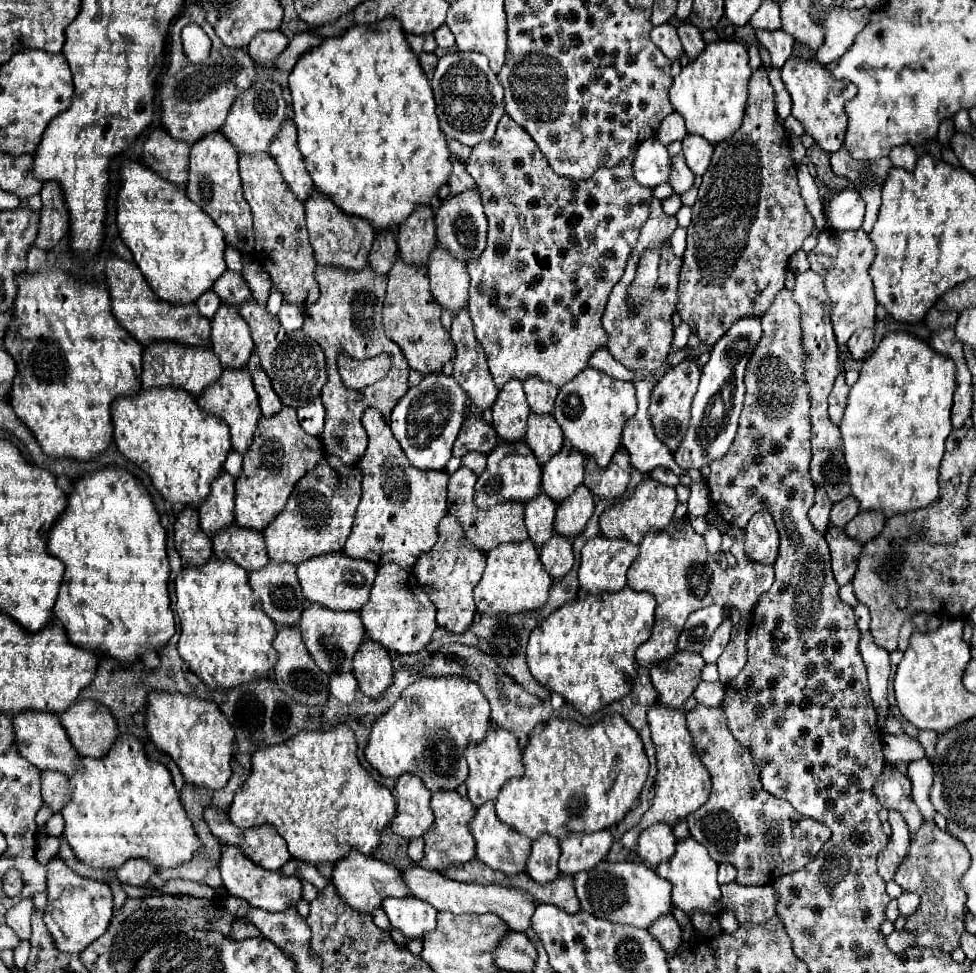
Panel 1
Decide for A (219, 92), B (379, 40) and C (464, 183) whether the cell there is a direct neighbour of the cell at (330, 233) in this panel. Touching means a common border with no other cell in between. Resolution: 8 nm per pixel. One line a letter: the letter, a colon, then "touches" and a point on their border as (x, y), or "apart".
A: apart
B: touches (343, 210)
C: apart

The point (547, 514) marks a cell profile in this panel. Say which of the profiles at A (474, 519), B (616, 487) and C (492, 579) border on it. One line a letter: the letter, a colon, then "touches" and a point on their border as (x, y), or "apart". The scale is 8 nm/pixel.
A: touches (524, 521)
B: apart
C: touches (533, 543)

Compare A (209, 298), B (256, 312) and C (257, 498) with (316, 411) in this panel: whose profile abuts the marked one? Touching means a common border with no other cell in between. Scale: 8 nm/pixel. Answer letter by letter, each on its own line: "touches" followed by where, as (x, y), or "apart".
A: apart
B: touches (308, 400)
C: touches (301, 425)

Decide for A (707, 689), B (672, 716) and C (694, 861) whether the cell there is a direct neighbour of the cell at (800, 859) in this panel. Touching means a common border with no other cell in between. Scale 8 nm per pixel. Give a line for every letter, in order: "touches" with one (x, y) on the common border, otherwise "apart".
A: touches (707, 706)
B: touches (701, 764)
C: touches (705, 848)

